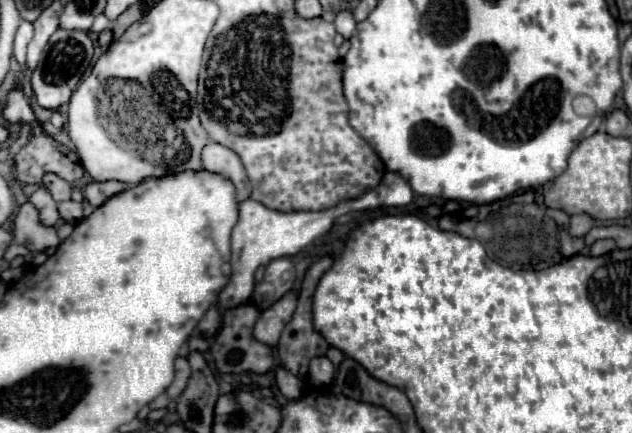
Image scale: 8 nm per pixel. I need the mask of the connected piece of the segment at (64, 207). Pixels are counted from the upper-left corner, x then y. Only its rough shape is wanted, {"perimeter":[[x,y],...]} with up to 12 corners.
{"perimeter":[[73,200],[59,202],[59,214],[65,222],[79,222],[83,208]]}

